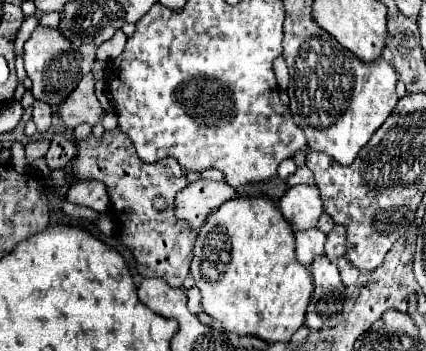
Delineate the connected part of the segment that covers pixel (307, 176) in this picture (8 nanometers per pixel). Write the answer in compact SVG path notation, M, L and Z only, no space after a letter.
M302 166L296 170L296 174L292 174L292 180L288 178L288 186L294 184L314 184L314 174L306 166Z

